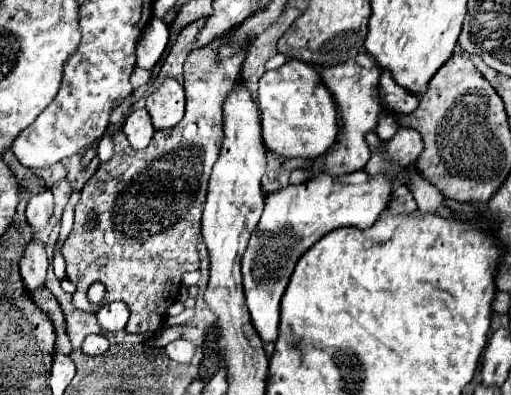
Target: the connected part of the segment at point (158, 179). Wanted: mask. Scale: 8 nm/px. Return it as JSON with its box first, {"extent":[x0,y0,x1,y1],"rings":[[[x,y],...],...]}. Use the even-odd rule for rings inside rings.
{"extent":[62,29,250,333],"rings":[[[232,29],[228,35],[214,39],[206,47],[194,49],[190,57],[184,63],[184,89],[186,89],[186,115],[184,119],[164,131],[156,131],[150,145],[142,151],[134,151],[128,147],[128,139],[122,131],[118,131],[114,141],[114,157],[106,163],[100,163],[98,171],[92,175],[92,179],[82,187],[80,201],[76,205],[76,217],[74,227],[62,247],[64,259],[66,259],[66,273],[68,279],[76,285],[74,293],[74,305],[82,311],[100,309],[104,301],[124,301],[130,305],[130,321],[126,331],[128,333],[154,333],[162,327],[166,309],[178,299],[180,291],[180,279],[188,271],[196,271],[200,257],[196,251],[196,243],[200,241],[200,219],[202,219],[202,205],[206,201],[206,189],[210,181],[210,171],[218,159],[220,147],[222,147],[222,105],[228,97],[228,93],[234,89],[234,83],[240,75],[242,63],[248,55],[250,43],[240,45],[240,49],[230,57],[220,57],[218,49],[224,45],[230,35],[236,29]],[[88,211],[98,211],[98,227],[88,229],[84,225],[84,217]],[[92,283],[102,283],[106,287],[106,295],[98,303],[88,301],[88,289]]]}

